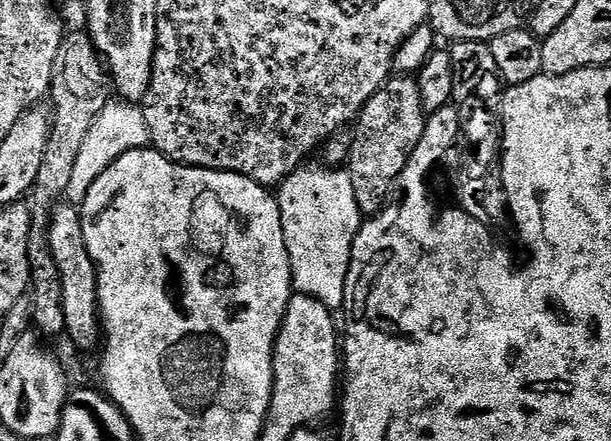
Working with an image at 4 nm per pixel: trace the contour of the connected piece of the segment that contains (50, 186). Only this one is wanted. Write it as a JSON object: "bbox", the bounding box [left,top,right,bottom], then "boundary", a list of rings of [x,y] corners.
{"bbox":[29,31,111,336],"boundary":[[[88,31],[73,32],[64,37],[57,51],[55,66],[53,67],[53,86],[51,89],[51,119],[53,129],[49,132],[47,150],[43,154],[43,166],[37,175],[37,181],[31,189],[31,230],[29,231],[29,261],[31,262],[31,307],[32,323],[38,333],[46,332],[49,336],[62,335],[65,332],[65,319],[63,318],[63,278],[59,276],[59,266],[55,266],[55,258],[51,254],[49,245],[49,224],[53,220],[53,210],[66,199],[71,186],[71,174],[75,171],[75,162],[79,159],[79,149],[87,139],[91,126],[95,126],[99,114],[106,112],[111,99],[111,77],[105,66],[97,47]]]}

